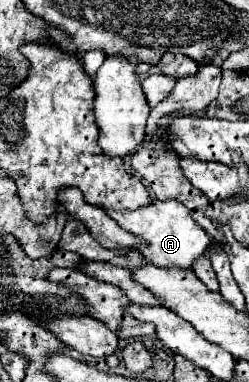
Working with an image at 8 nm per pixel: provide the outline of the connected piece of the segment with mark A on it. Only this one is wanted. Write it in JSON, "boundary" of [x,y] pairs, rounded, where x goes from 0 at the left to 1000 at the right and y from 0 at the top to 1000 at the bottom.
{"boundary":[[[610,524],[586,539],[562,539],[546,550],[426,550],[426,560],[466,576],[498,602],[570,618],[594,639],[570,644],[562,654],[594,681],[618,681],[618,691],[643,691],[651,702],[675,696],[723,696],[723,702],[763,702],[771,681],[795,670],[819,670],[827,644],[843,639],[843,618],[795,597],[795,586],[763,571],[755,550],[715,534],[715,524]]]}

